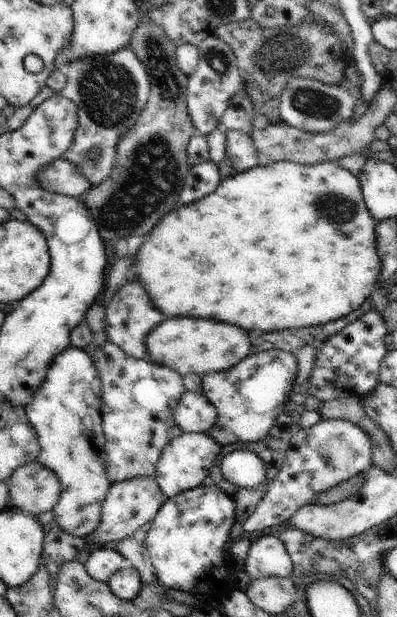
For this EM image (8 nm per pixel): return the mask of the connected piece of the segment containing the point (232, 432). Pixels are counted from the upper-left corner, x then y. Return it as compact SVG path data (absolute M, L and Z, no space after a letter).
M288 350L248 354L230 369L203 376L203 394L217 409L216 425L208 432L222 447L231 443L260 441L272 429L288 403L297 376L297 359Z

